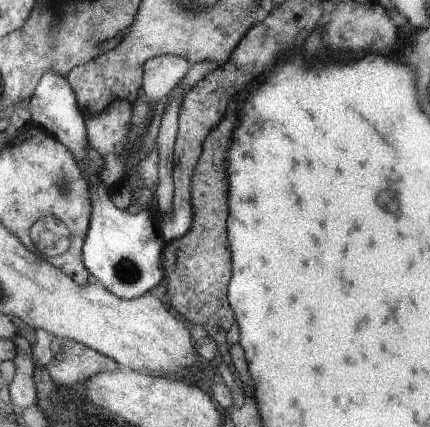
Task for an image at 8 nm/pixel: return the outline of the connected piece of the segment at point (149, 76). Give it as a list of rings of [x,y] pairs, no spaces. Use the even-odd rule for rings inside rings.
[[[162,55],[144,62],[141,93],[146,96],[148,106],[156,106],[168,98],[170,90],[180,83],[191,70],[186,58]]]

